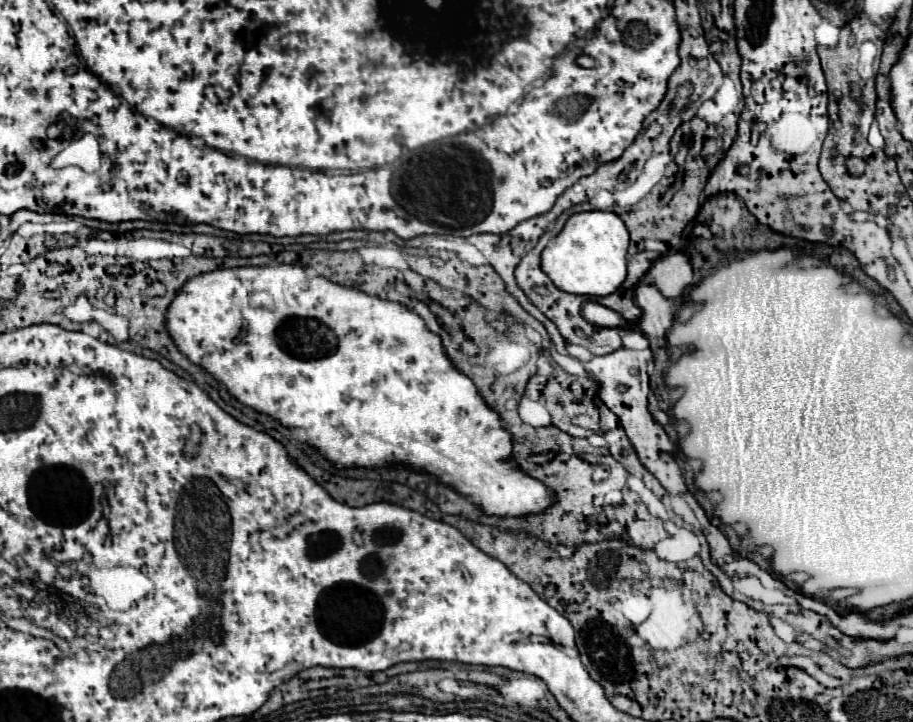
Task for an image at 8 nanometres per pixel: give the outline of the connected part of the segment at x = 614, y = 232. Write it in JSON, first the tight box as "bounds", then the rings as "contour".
{"bounds":[541,210,629,296],"contour":[[[601,210],[579,212],[567,220],[567,224],[557,236],[555,246],[543,250],[541,268],[563,292],[609,296],[627,278],[627,248],[629,230],[617,214]]]}

